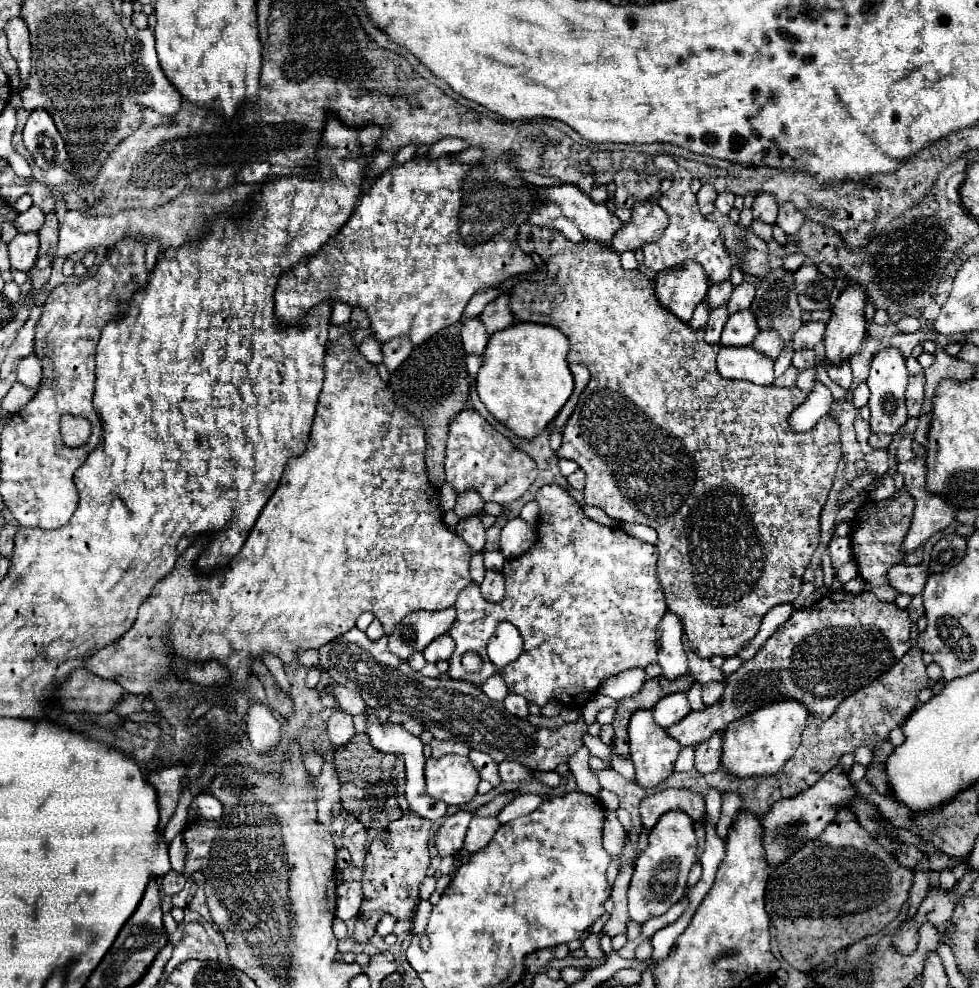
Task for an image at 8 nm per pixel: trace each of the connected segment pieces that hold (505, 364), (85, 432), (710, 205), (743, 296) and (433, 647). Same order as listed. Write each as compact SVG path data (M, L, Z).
M517 322L493 334L483 354L477 392L487 410L521 438L533 438L557 416L573 392L573 374L567 362L569 340L553 326Z
M65 414L60 422L60 430L63 442L67 446L75 448L75 446L83 446L87 442L87 438L91 434L91 424L85 418Z
M705 184L705 186L697 192L697 202L699 202L701 216L709 216L709 214L715 210L715 198L717 198L717 192L713 190L711 184Z
M741 282L739 286L733 288L733 294L727 302L727 310L729 314L735 314L735 312L741 312L741 310L749 310L751 302L755 298L755 284L753 282Z
M443 634L437 640L433 640L429 644L429 648L423 650L423 656L425 656L427 662L439 662L439 660L449 660L453 650L455 650L453 638L449 634Z

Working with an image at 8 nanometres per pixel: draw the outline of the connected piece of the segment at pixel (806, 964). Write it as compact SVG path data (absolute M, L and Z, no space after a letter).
M841 808L835 820L817 840L811 840L789 860L785 860L785 864L777 866L769 874L765 910L777 930L777 946L781 950L781 956L793 968L801 972L811 972L823 962L827 954L847 948L869 934L877 934L891 920L895 920L901 912L901 906L909 898L911 884L913 870L901 866L879 844L873 844L871 836L857 824L855 814L851 814L847 808Z

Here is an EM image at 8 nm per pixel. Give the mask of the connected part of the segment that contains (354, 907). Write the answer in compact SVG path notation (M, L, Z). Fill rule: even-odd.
M345 882L337 888L337 918L349 920L359 914L363 902L361 882Z

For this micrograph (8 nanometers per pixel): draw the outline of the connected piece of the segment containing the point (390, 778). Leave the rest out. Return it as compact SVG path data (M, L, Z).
M361 734L361 738L353 738L349 744L335 748L333 762L341 784L341 806L349 814L355 814L365 828L387 828L403 816L399 800L395 800L399 794L405 796L405 765L401 755L377 750L369 738Z

